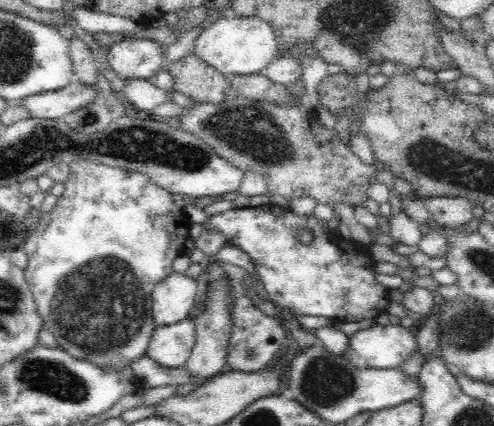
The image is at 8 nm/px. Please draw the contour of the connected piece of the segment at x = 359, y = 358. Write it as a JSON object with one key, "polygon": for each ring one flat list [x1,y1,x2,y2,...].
{"polygon":[[375,325,348,336,346,359,358,368,399,369,418,352,416,337,401,325]]}

